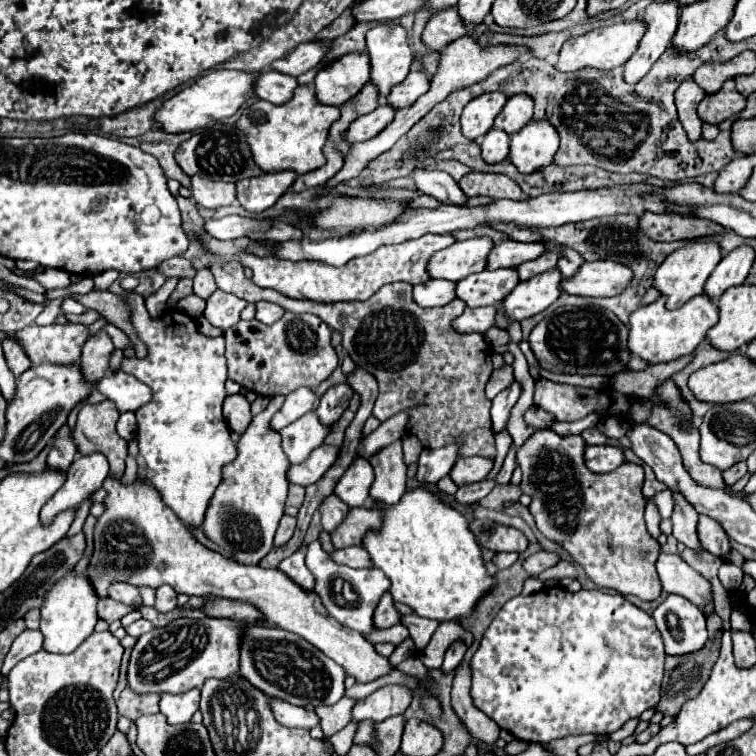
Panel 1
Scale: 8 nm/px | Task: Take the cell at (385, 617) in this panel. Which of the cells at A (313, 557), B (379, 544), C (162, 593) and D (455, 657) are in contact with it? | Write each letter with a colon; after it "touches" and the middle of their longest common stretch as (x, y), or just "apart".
A: touches (376, 608)
B: touches (391, 595)
C: apart
D: apart

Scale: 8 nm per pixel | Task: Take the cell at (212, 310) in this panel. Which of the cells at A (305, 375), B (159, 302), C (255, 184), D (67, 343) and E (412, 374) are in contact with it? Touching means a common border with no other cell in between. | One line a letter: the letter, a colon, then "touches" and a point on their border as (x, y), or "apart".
A: touches (233, 325)
B: apart
C: apart
D: apart
E: touches (233, 294)

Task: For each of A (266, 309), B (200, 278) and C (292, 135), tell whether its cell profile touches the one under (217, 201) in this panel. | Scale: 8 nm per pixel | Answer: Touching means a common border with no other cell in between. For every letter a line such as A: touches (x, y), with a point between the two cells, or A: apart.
A: apart
B: apart
C: apart

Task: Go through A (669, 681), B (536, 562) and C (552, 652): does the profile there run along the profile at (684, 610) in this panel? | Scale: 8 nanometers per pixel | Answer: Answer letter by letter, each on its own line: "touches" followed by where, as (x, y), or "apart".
A: touches (690, 652)
B: apart
C: touches (660, 634)

